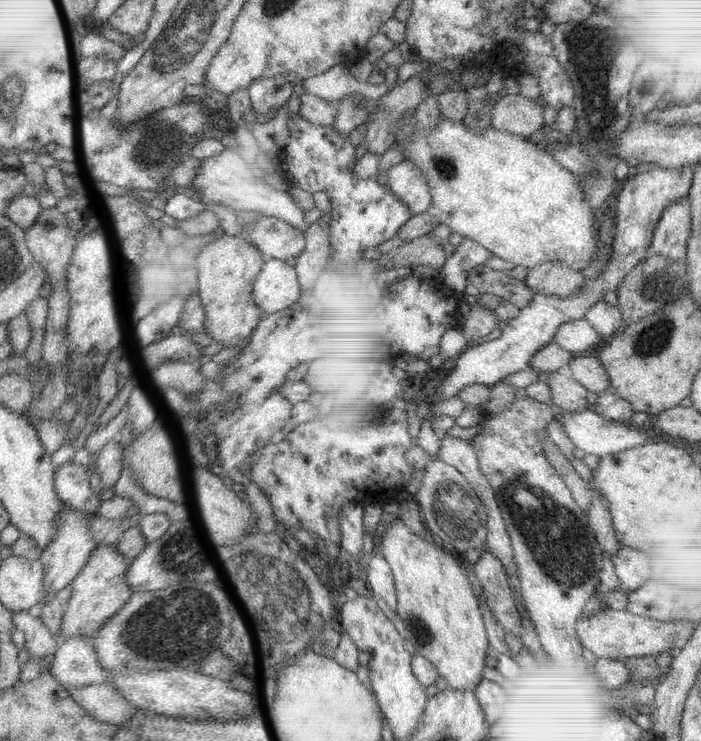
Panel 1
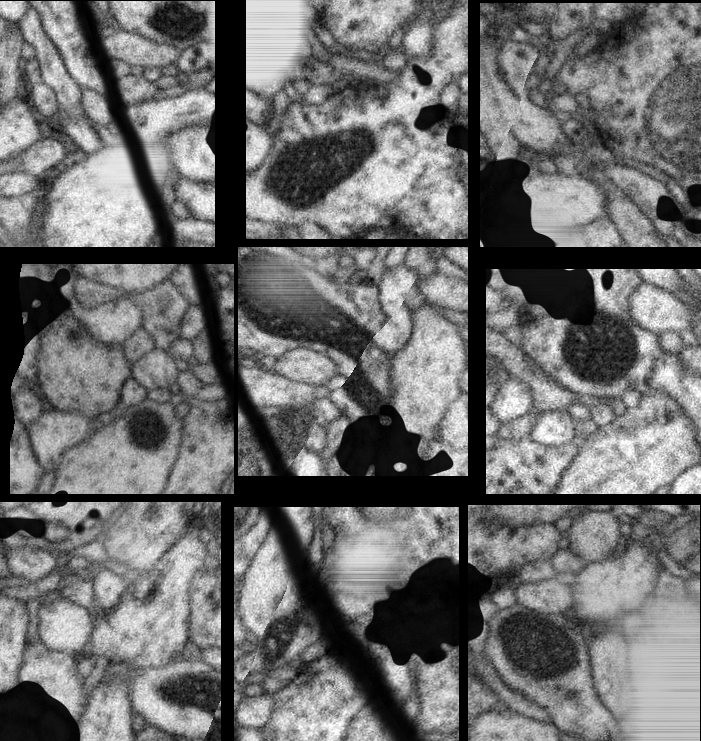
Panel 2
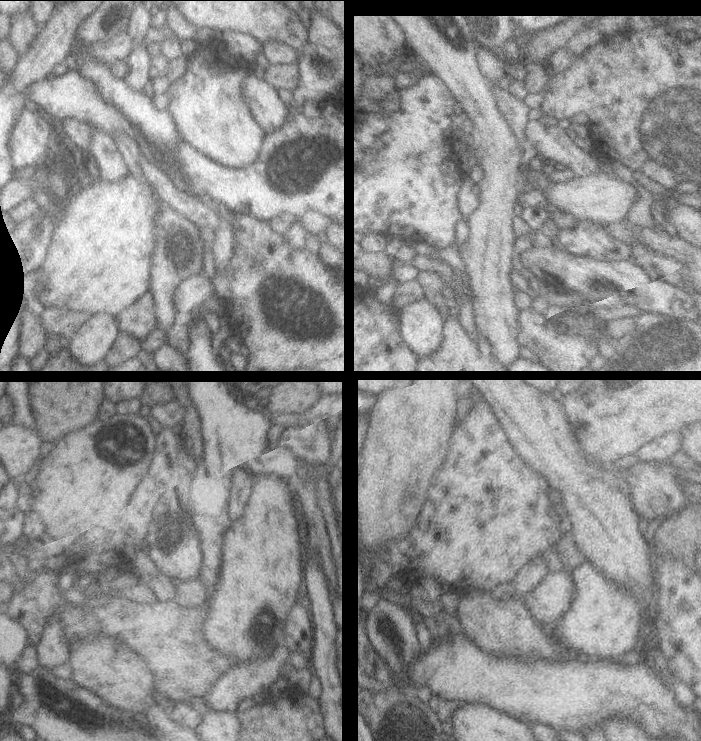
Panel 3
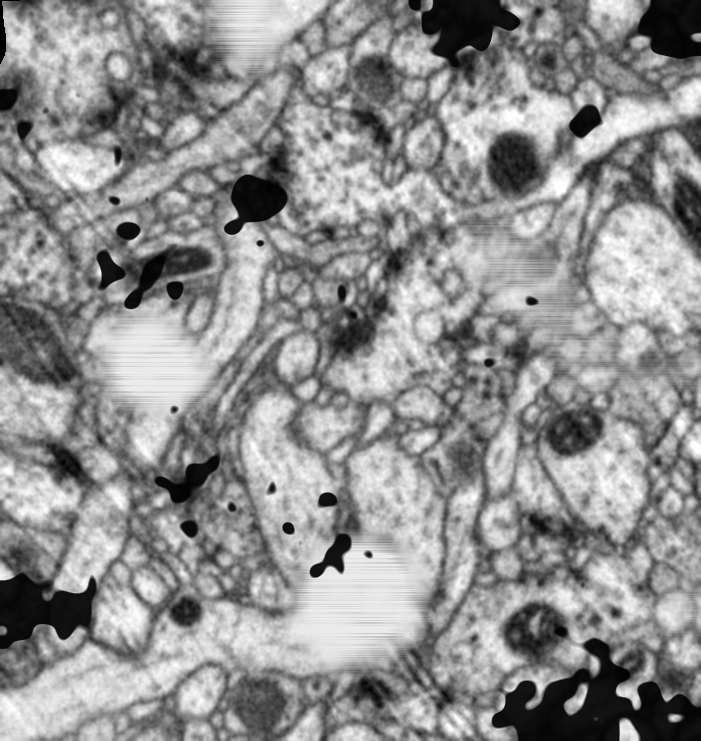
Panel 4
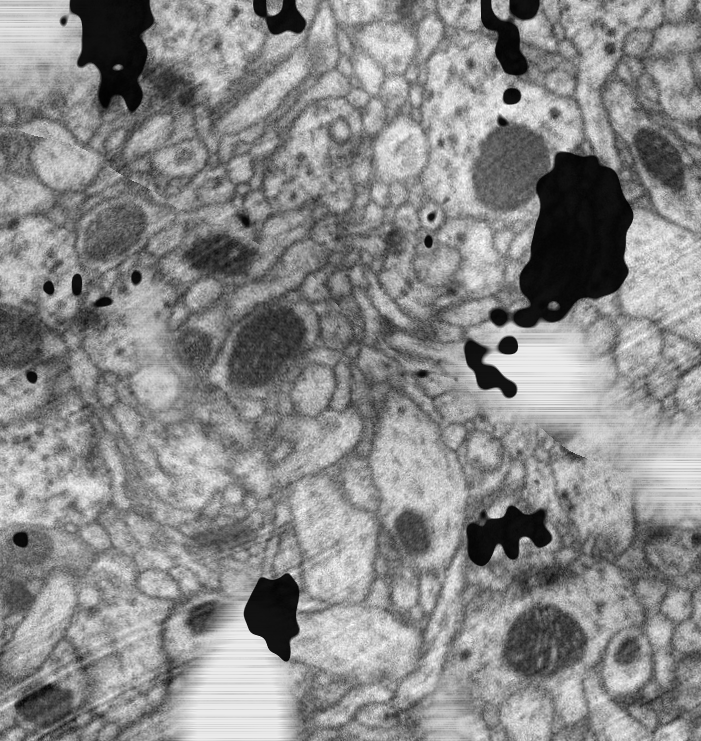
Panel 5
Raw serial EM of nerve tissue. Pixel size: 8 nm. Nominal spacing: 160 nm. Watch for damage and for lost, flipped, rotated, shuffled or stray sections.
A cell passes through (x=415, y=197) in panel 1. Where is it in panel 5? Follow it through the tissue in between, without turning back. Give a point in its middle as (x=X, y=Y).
(x=493, y=143)

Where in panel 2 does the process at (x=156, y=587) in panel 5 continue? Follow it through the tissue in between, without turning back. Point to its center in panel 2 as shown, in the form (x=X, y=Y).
(x=549, y=596)

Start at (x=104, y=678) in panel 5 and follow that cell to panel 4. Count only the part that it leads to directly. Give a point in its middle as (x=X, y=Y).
(x=124, y=620)

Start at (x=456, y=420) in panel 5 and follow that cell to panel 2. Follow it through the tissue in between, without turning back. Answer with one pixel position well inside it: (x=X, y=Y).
(x=299, y=365)

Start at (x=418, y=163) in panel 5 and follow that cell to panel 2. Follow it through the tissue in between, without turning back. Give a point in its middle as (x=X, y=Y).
(x=149, y=123)

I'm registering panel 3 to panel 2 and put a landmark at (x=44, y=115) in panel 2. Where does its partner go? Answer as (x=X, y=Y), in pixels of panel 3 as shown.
(x=65, y=132)

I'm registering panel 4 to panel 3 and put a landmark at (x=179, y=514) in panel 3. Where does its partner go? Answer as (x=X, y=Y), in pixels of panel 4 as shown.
(x=488, y=493)

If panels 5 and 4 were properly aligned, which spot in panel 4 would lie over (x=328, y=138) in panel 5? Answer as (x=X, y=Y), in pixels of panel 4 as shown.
(x=340, y=157)

